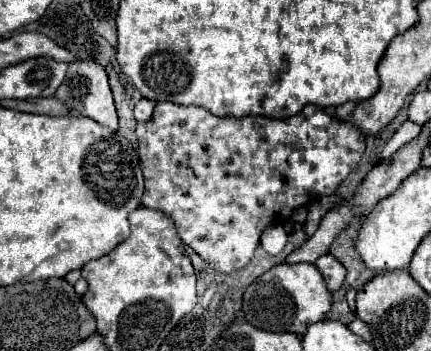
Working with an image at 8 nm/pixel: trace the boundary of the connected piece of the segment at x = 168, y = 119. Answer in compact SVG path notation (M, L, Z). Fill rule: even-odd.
M166 101L166 103L156 103L156 109L154 109L150 121L136 125L136 135L138 135L140 167L142 167L142 173L144 173L142 205L146 209L156 209L156 211L162 211L164 215L168 215L174 221L180 239L186 245L190 245L214 271L220 271L220 273L230 273L230 271L236 271L236 269L244 267L250 261L254 249L260 243L260 235L268 225L282 221L282 217L288 219L296 207L308 205L312 199L332 195L336 191L336 187L358 167L358 163L362 159L362 153L364 153L364 147L366 147L364 137L354 127L346 125L344 121L338 121L336 117L326 115L322 107L314 107L314 105L306 105L298 115L294 115L290 119L266 119L262 115L216 117L210 111L206 111L204 107L196 107L196 105L184 107L184 105Z

